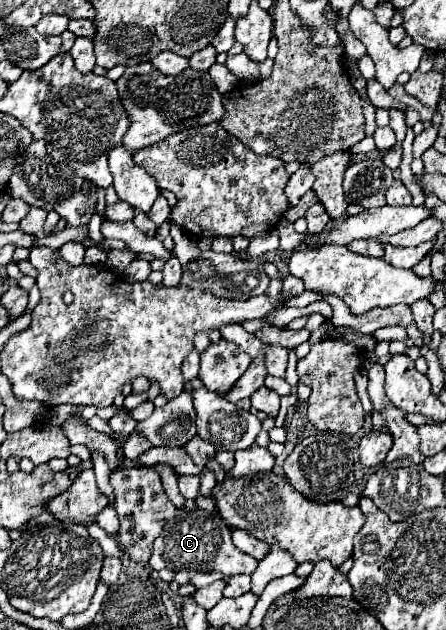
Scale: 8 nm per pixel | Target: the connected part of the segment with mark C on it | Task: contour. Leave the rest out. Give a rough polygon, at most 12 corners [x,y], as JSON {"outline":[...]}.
{"outline":[[179,509],[155,539],[155,571],[253,573],[217,511]]}

